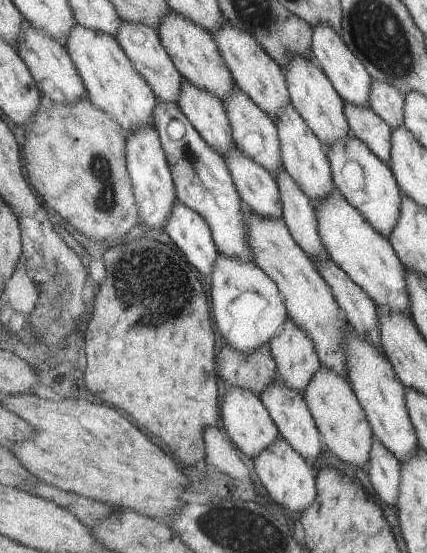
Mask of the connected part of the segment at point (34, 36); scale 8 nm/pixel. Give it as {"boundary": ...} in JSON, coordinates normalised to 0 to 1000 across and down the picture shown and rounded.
{"boundary":[[[68,43],[56,51],[49,76],[42,80],[42,94],[73,123],[101,175],[141,190],[169,190],[206,177],[194,139],[150,80],[115,69],[103,58],[80,52]]]}

